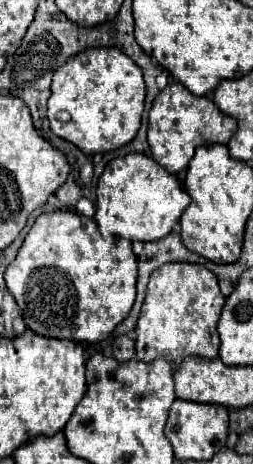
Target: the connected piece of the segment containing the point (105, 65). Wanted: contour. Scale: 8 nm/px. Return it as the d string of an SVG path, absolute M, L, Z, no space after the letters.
M87 48L53 74L47 118L51 132L73 142L81 152L109 152L129 144L139 126L145 102L143 70L117 48Z

